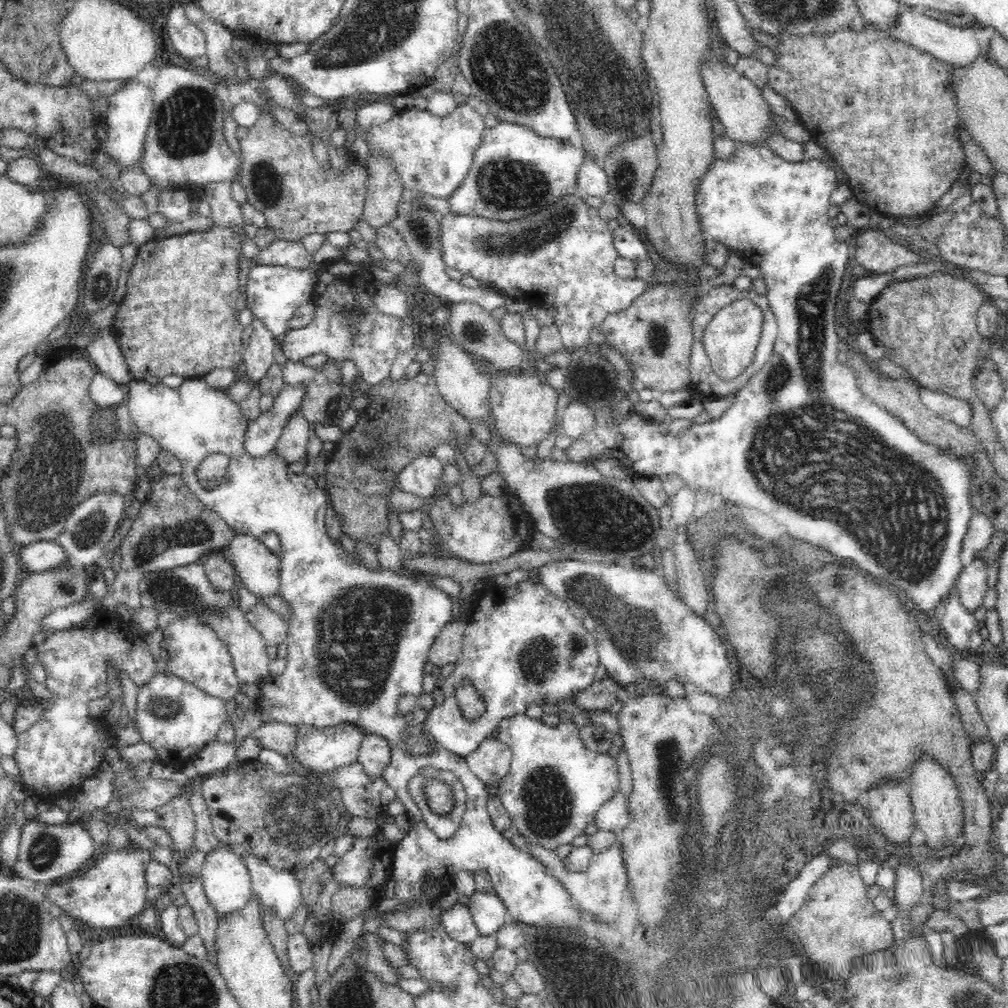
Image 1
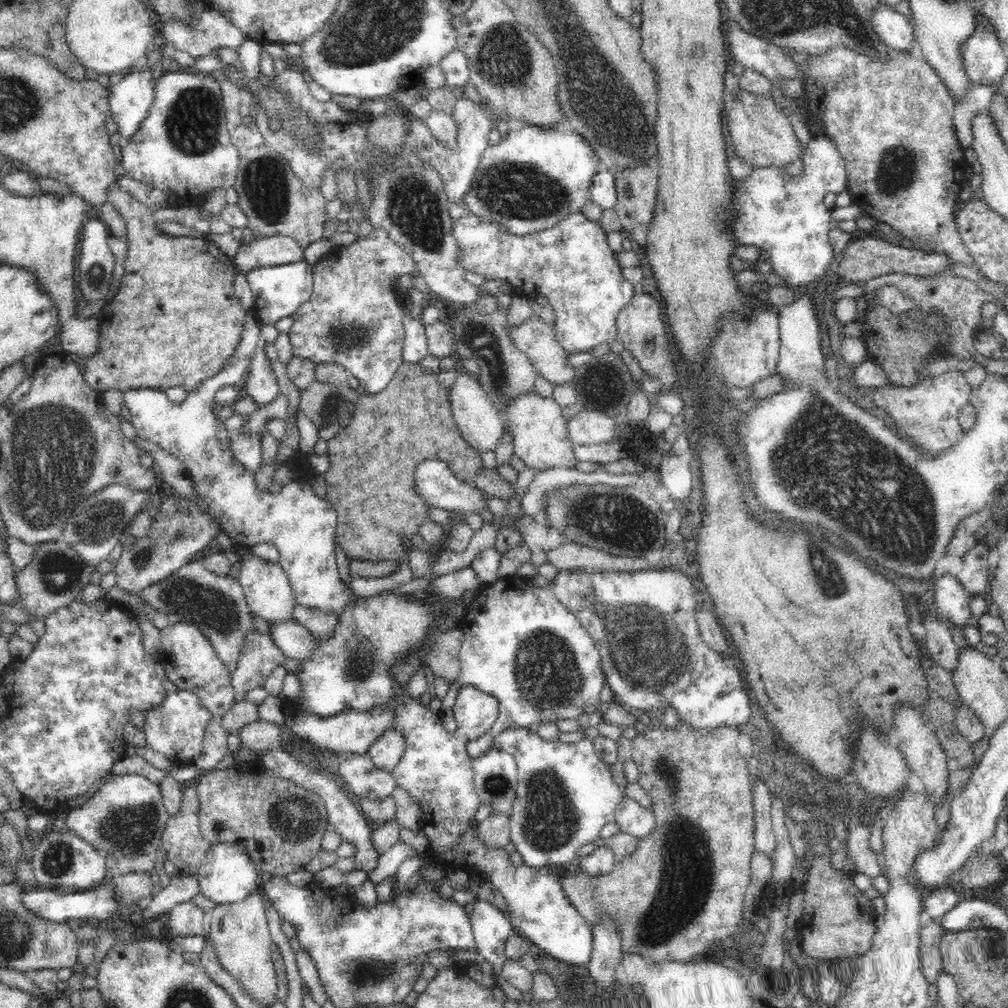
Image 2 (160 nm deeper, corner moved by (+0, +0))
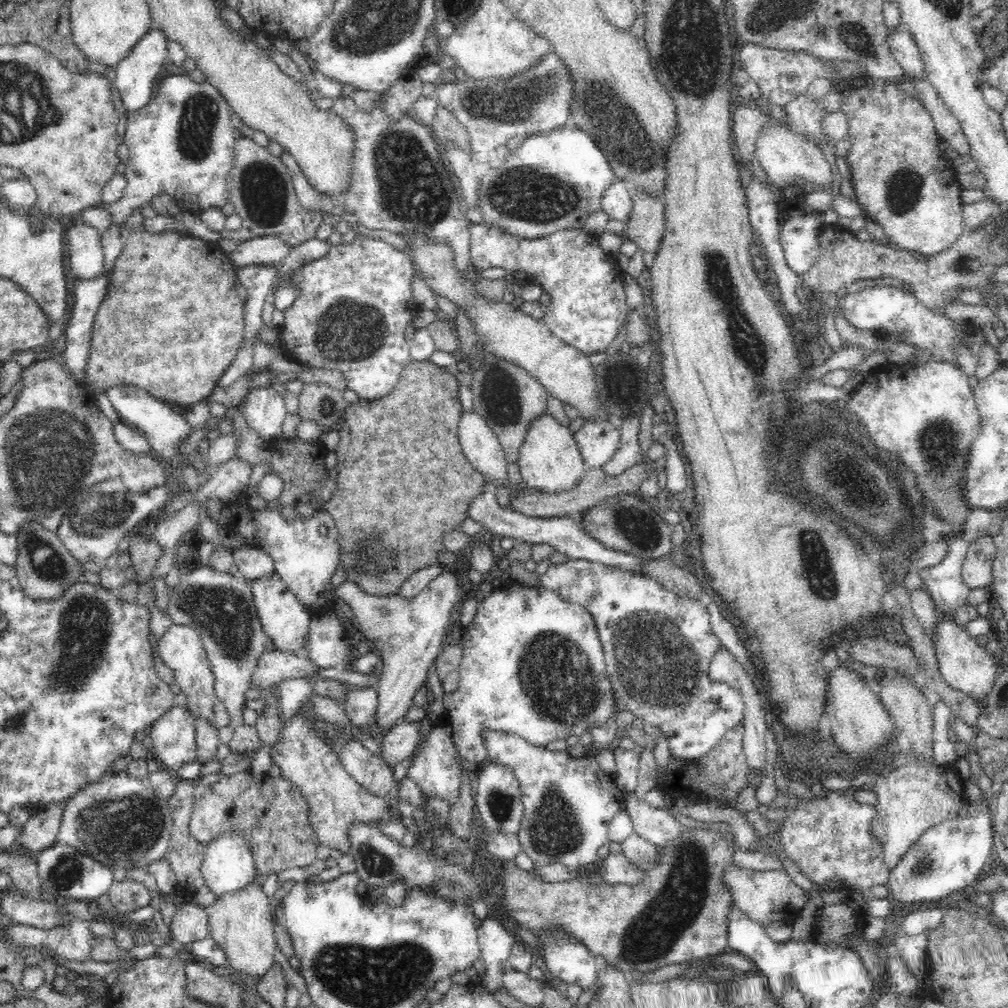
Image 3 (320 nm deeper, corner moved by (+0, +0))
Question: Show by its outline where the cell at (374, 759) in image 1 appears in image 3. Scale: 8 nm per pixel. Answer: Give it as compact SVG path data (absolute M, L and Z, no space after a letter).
M400 720L382 738L380 758L389 767L402 762L412 754L420 740L420 734L422 734L422 730L419 722Z

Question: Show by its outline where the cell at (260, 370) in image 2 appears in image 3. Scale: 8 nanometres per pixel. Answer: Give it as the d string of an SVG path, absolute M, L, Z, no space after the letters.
M270 385L252 388L239 409L264 443L272 444L282 437L284 420L289 412L282 394Z

